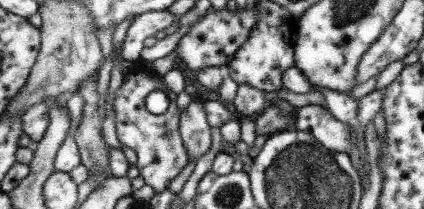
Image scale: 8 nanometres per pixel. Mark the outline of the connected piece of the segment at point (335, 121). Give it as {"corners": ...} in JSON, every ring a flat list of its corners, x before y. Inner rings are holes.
{"corners":[[324,106,297,108,295,128,312,134,327,148,346,154,351,148,347,125]]}

